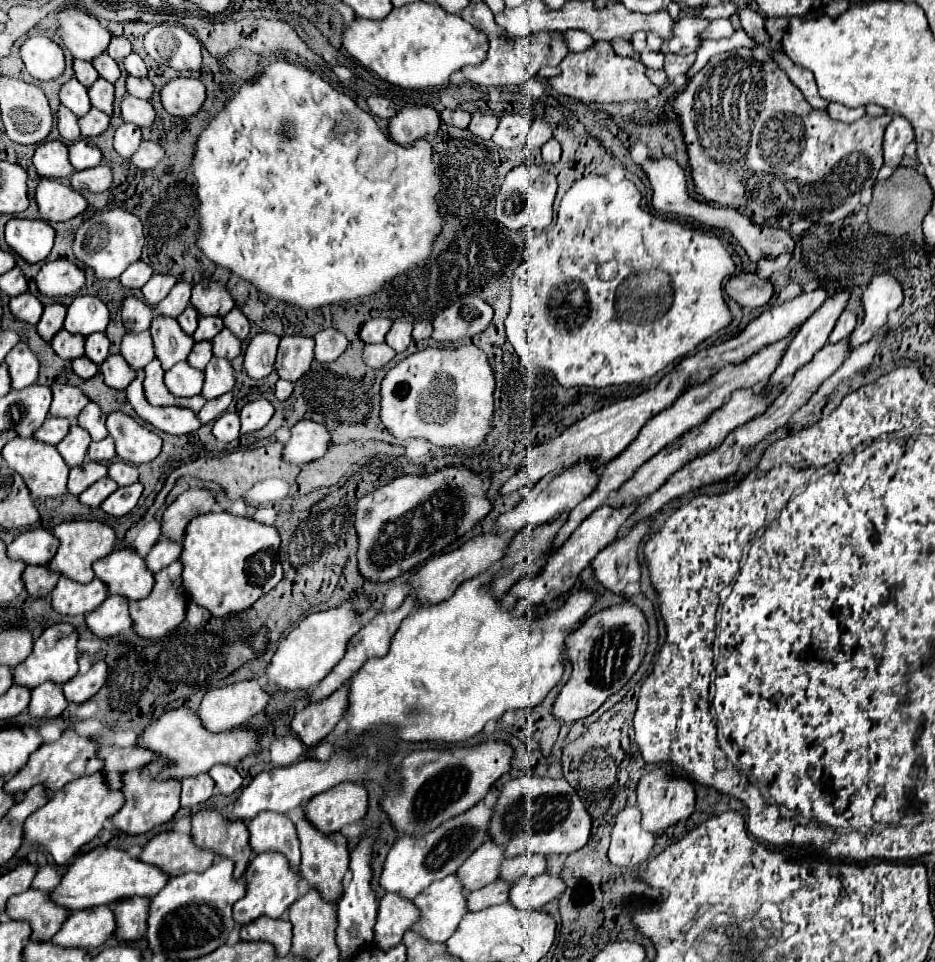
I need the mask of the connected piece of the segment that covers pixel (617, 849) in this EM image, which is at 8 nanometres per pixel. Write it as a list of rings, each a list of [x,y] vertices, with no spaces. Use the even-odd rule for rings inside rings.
[[[626,807],[616,817],[608,859],[612,865],[634,869],[650,857],[654,843],[656,843],[654,835],[640,827],[640,813],[628,817],[628,807]]]

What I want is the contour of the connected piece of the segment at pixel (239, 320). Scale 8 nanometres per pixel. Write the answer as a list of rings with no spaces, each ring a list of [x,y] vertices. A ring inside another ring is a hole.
[[[234,307],[226,317],[224,317],[224,325],[238,337],[238,339],[246,339],[248,337],[248,333],[250,333],[250,323],[248,323],[248,319],[246,319],[246,315],[238,309],[238,307]]]

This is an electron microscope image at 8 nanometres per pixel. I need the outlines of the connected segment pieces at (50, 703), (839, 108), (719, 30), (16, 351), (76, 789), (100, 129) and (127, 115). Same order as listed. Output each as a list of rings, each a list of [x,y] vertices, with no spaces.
[[[46,683],[32,689],[32,701],[28,705],[30,717],[58,717],[68,707],[68,701],[62,693],[62,685]]]
[[[830,103],[826,111],[828,111],[830,117],[834,117],[836,121],[842,121],[842,123],[852,123],[852,121],[856,121],[856,119],[860,119],[864,115],[864,107],[850,109],[850,107],[842,105],[842,103]]]
[[[716,19],[710,23],[710,27],[702,33],[702,39],[722,39],[722,37],[732,37],[734,27],[730,25],[728,19]]]
[[[20,341],[6,355],[6,363],[10,369],[10,377],[12,377],[12,389],[24,389],[24,387],[36,383],[38,369],[40,369],[38,357],[34,357],[34,353],[30,353],[30,349],[24,341]]]
[[[100,771],[92,777],[80,777],[78,781],[66,785],[66,789],[54,793],[44,807],[26,819],[24,837],[26,841],[36,841],[46,847],[58,865],[68,865],[80,847],[90,843],[100,833],[104,819],[118,813],[118,809],[122,809],[122,791],[110,789]]]
[[[90,109],[84,117],[80,117],[80,129],[82,129],[82,137],[96,137],[100,133],[104,133],[110,125],[110,115],[102,113],[100,109]]]
[[[126,95],[122,101],[122,117],[128,123],[134,123],[138,127],[148,127],[156,119],[156,111],[150,101],[142,101],[138,97]]]

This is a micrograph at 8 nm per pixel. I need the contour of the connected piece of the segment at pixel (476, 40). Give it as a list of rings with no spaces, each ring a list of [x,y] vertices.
[[[416,1],[394,9],[380,21],[354,19],[344,29],[344,47],[382,79],[404,89],[426,89],[446,85],[454,71],[484,61],[488,37],[440,5]]]

